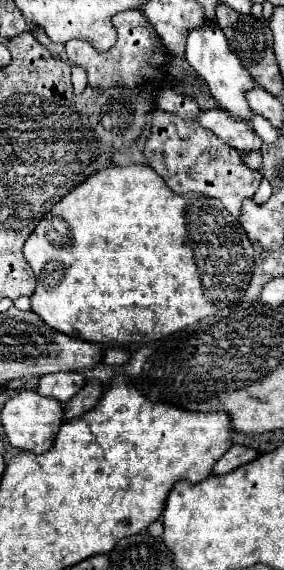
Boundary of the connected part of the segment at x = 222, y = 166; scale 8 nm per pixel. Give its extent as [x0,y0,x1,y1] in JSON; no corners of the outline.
[143,110,261,216]

